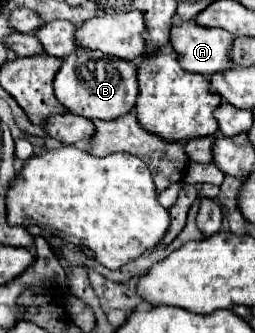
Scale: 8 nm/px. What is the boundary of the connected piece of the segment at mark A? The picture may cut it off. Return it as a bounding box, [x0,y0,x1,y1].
[170,21,232,77]

